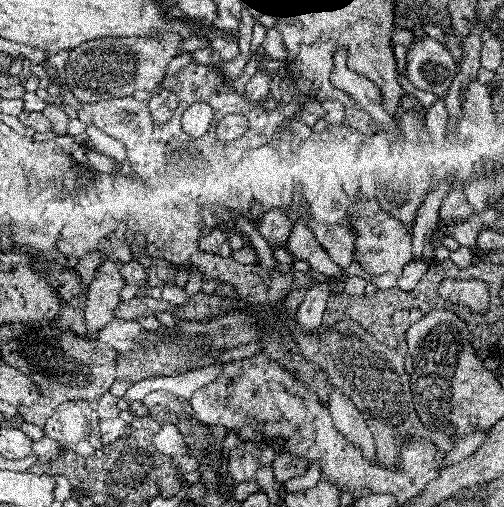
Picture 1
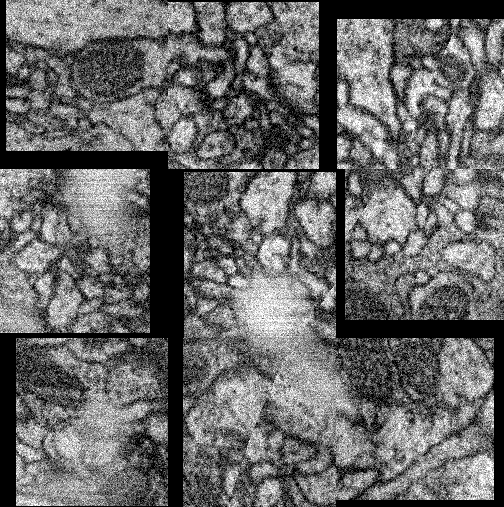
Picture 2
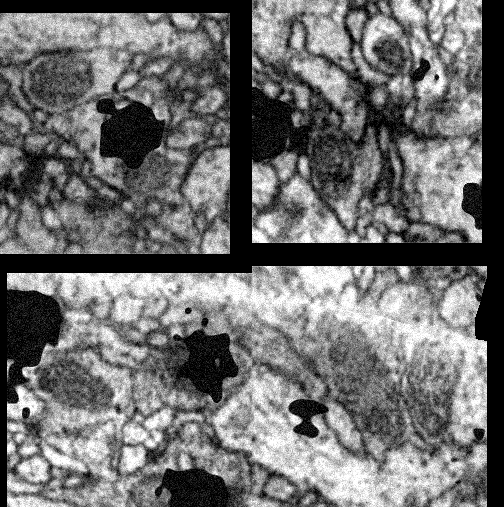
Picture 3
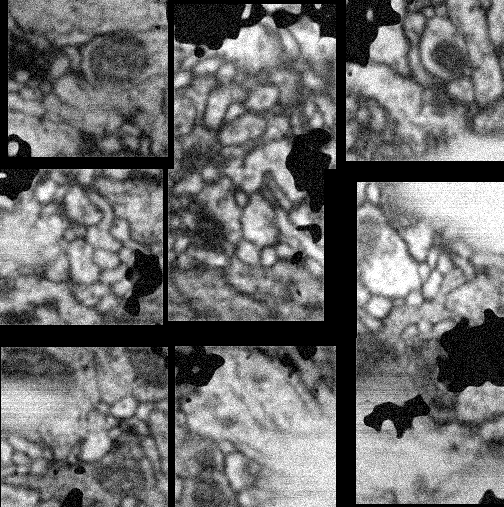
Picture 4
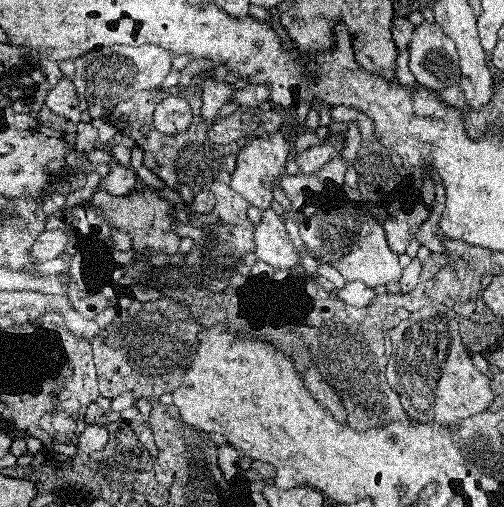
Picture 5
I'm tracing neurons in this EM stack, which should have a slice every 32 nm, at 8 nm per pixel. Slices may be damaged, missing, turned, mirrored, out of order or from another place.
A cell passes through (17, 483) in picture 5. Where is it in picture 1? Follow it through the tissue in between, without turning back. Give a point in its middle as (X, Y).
(9, 500)

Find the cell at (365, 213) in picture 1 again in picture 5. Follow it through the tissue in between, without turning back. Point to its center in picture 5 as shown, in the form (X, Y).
(342, 234)

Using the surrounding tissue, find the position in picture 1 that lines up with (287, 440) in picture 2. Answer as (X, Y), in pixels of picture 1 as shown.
(274, 458)

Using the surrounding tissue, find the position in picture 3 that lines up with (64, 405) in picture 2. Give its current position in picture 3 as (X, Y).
(92, 409)

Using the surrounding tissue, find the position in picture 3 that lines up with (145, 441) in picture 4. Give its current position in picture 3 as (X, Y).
(180, 455)

